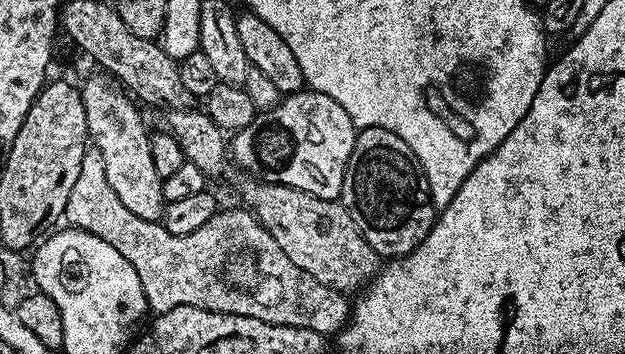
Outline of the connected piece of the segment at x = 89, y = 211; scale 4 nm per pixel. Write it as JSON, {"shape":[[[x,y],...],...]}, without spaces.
{"shape":[[[90,148],[80,164],[80,176],[76,176],[76,185],[68,196],[64,218],[71,227],[91,233],[112,244],[113,248],[132,264],[143,284],[148,307],[155,315],[168,312],[177,306],[195,306],[221,314],[264,320],[268,324],[299,326],[327,336],[337,335],[350,321],[352,306],[349,301],[346,303],[347,295],[343,291],[320,284],[320,280],[312,280],[308,272],[296,268],[296,264],[292,264],[292,260],[288,260],[288,256],[280,252],[280,244],[276,244],[276,240],[254,214],[246,208],[239,209],[219,209],[218,213],[212,216],[212,220],[196,228],[196,232],[188,232],[188,236],[176,236],[168,232],[168,228],[164,228],[161,222],[141,219],[125,204],[120,204],[120,196],[116,196],[112,184],[108,184],[108,172],[104,172],[104,160],[100,152]]]}

